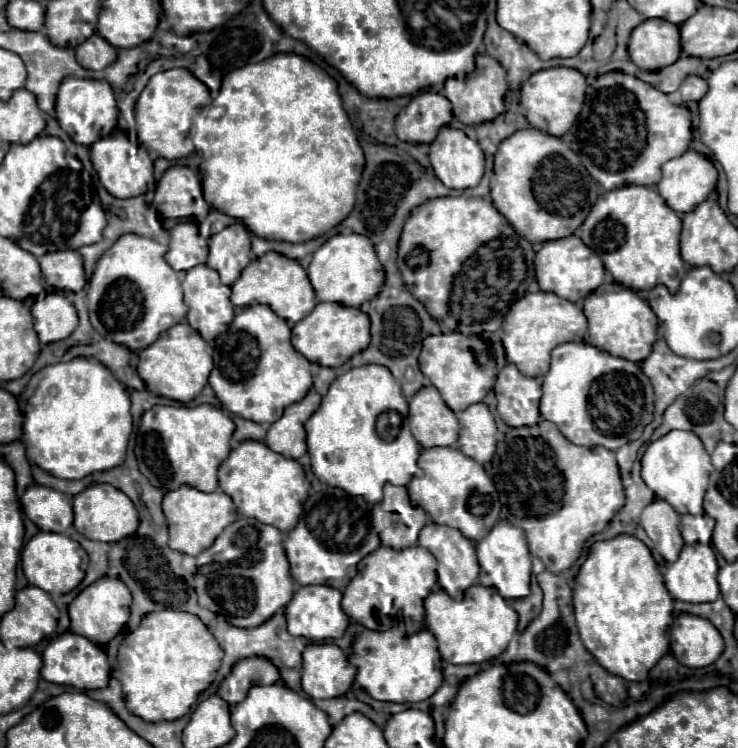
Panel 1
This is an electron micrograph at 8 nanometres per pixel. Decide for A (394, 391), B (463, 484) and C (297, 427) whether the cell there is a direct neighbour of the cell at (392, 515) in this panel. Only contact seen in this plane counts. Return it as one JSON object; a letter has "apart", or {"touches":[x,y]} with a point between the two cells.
{"A":{"touches":[383,488]},"B":{"touches":[417,505]},"C":"apart"}

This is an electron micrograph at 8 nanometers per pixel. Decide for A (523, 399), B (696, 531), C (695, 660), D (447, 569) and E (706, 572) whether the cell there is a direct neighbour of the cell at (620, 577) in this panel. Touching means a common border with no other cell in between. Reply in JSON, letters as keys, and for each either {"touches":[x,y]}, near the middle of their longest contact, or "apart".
{"A":"apart","B":"apart","C":{"touches":[670,633]},"D":"apart","E":{"touches":[666,588]}}

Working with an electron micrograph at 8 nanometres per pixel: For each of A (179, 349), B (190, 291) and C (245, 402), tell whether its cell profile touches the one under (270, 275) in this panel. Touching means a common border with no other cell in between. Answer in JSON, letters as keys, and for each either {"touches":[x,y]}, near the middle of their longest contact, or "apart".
{"A":"apart","B":{"touches":[231,300]},"C":{"touches":[271,309]}}

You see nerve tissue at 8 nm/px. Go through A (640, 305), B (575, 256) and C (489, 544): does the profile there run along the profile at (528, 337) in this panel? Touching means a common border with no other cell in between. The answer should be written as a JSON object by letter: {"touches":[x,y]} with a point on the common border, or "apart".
{"A":{"touches":[587,322]},"B":{"touches":[559,296]},"C":"apart"}

